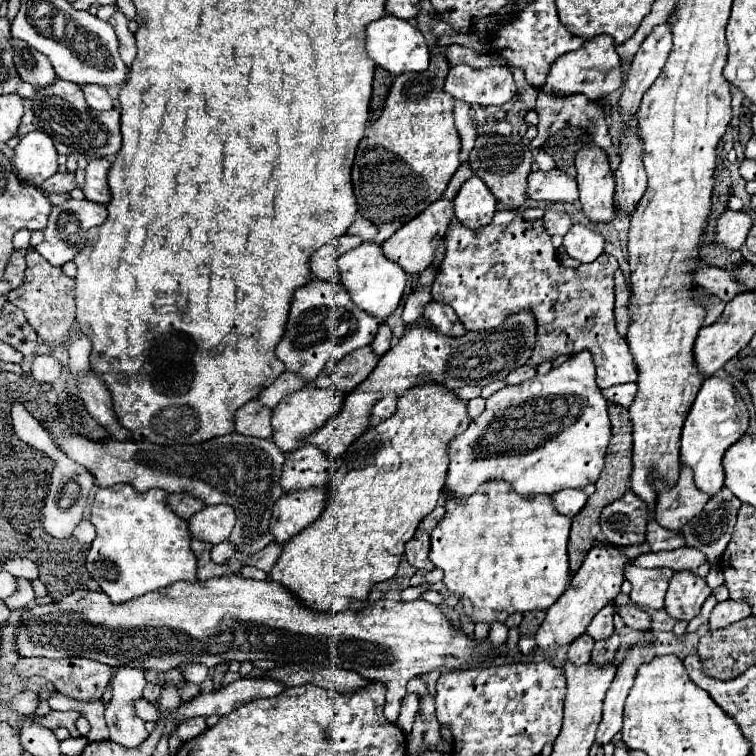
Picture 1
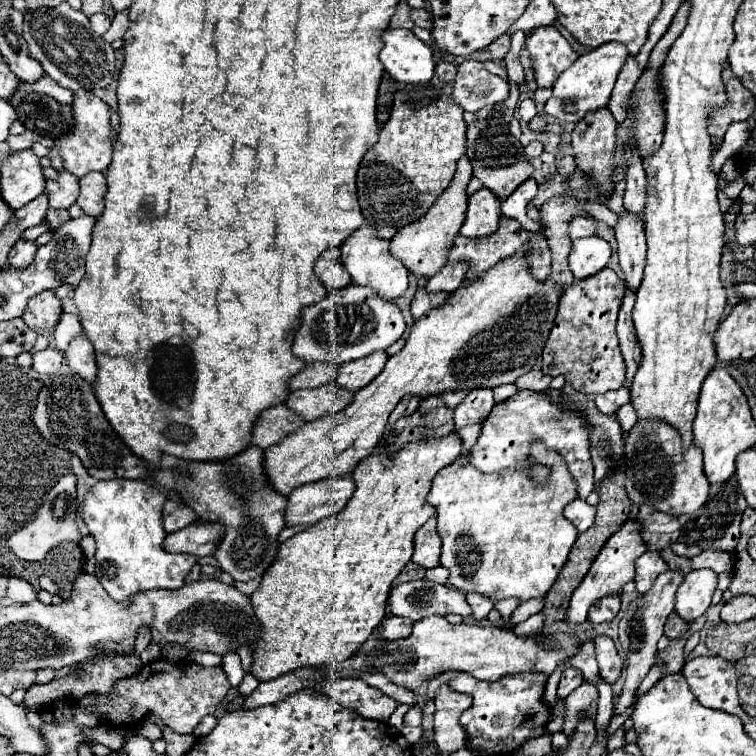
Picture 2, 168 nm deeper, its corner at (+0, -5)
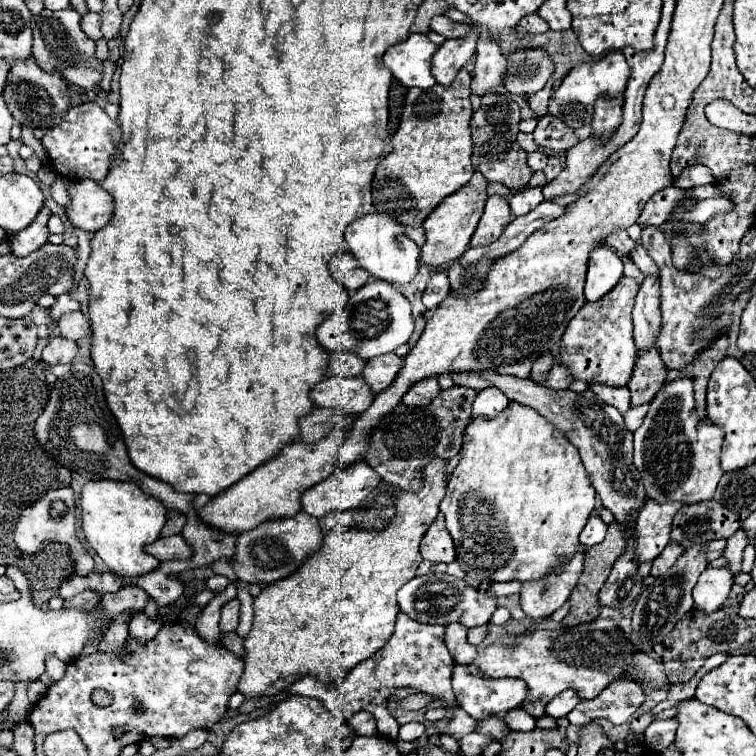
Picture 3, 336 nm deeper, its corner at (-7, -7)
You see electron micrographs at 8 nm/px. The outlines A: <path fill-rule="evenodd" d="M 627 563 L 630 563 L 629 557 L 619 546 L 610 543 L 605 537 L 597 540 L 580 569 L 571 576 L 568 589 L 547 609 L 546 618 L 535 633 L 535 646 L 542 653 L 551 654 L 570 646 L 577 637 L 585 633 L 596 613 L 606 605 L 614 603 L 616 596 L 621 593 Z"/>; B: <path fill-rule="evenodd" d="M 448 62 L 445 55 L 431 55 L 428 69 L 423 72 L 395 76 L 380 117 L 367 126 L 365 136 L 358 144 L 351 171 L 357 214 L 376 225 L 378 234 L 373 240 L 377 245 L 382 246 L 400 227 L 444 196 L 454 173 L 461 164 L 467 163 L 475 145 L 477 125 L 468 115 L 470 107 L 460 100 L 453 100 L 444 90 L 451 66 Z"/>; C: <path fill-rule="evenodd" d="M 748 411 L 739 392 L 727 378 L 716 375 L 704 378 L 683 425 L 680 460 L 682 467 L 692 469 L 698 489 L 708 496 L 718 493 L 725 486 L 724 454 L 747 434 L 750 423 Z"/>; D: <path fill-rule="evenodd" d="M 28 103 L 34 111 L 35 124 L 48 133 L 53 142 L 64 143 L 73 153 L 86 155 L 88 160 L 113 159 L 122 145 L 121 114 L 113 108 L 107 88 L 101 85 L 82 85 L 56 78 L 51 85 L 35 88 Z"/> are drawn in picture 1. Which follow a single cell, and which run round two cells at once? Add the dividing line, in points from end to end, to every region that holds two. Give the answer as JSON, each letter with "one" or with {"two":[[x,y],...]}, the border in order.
{"A":"one","B":{"two":[[455,100],[453,117],[460,141],[458,159],[461,163]]},"C":"one","D":{"two":[[81,86],[84,100],[90,108],[97,111],[112,108]]}}

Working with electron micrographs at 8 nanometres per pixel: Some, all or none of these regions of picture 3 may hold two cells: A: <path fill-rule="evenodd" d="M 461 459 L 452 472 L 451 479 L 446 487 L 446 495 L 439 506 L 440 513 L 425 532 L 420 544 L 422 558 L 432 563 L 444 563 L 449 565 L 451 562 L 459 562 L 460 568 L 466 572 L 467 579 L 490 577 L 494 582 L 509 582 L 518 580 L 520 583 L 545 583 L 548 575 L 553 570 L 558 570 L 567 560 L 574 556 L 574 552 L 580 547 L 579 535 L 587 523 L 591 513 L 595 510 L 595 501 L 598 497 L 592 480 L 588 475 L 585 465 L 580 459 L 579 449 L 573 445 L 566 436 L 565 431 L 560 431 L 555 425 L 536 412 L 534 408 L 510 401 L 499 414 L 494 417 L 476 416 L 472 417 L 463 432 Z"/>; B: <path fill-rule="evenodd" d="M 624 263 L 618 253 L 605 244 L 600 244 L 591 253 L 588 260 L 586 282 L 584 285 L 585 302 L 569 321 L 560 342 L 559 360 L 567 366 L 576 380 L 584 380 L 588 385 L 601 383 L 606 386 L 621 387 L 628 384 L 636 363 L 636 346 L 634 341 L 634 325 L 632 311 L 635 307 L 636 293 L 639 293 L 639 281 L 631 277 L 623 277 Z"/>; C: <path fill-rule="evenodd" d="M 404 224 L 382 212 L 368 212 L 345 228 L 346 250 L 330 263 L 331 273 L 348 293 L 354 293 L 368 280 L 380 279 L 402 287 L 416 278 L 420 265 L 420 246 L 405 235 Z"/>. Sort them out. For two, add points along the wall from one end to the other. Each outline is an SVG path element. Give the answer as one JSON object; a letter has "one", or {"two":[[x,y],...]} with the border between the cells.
{"A":{"two":[[439,513],[443,516],[445,527],[453,540],[456,560]]},"B":{"two":[[622,276],[599,299],[585,301]]},"C":{"two":[[346,250],[354,256],[358,264],[371,277]]}}

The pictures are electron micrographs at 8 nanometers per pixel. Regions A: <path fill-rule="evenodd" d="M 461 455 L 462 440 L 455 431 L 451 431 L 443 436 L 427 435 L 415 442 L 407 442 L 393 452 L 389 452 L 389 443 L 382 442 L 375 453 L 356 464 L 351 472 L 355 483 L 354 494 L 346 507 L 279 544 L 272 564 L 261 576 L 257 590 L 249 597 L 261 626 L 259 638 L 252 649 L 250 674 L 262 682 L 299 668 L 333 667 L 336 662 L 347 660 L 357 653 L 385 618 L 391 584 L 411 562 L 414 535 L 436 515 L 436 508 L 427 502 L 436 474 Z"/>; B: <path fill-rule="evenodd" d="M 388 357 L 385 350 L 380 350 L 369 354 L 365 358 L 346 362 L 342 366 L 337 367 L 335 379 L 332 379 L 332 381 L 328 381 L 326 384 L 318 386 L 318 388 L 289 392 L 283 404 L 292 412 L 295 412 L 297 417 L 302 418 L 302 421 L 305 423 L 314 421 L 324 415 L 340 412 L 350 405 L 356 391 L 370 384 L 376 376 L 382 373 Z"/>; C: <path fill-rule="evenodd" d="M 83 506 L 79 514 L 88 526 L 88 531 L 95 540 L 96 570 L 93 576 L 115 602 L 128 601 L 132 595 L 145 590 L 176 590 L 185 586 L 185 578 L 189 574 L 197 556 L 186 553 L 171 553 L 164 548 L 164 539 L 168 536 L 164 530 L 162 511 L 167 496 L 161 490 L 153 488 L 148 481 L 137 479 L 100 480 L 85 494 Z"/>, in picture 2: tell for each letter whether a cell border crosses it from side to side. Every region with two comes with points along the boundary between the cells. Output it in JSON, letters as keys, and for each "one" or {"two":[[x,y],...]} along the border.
{"A":"one","B":{"two":[[335,379],[340,385],[354,392]]},"C":"one"}

